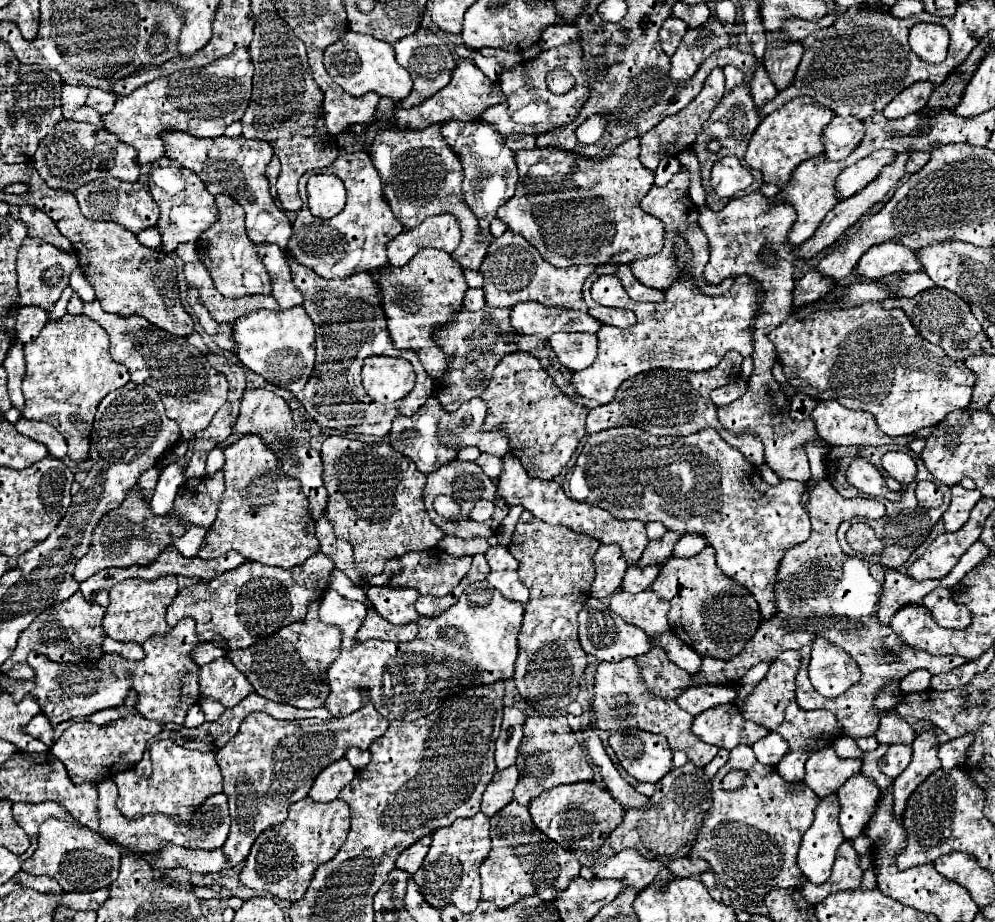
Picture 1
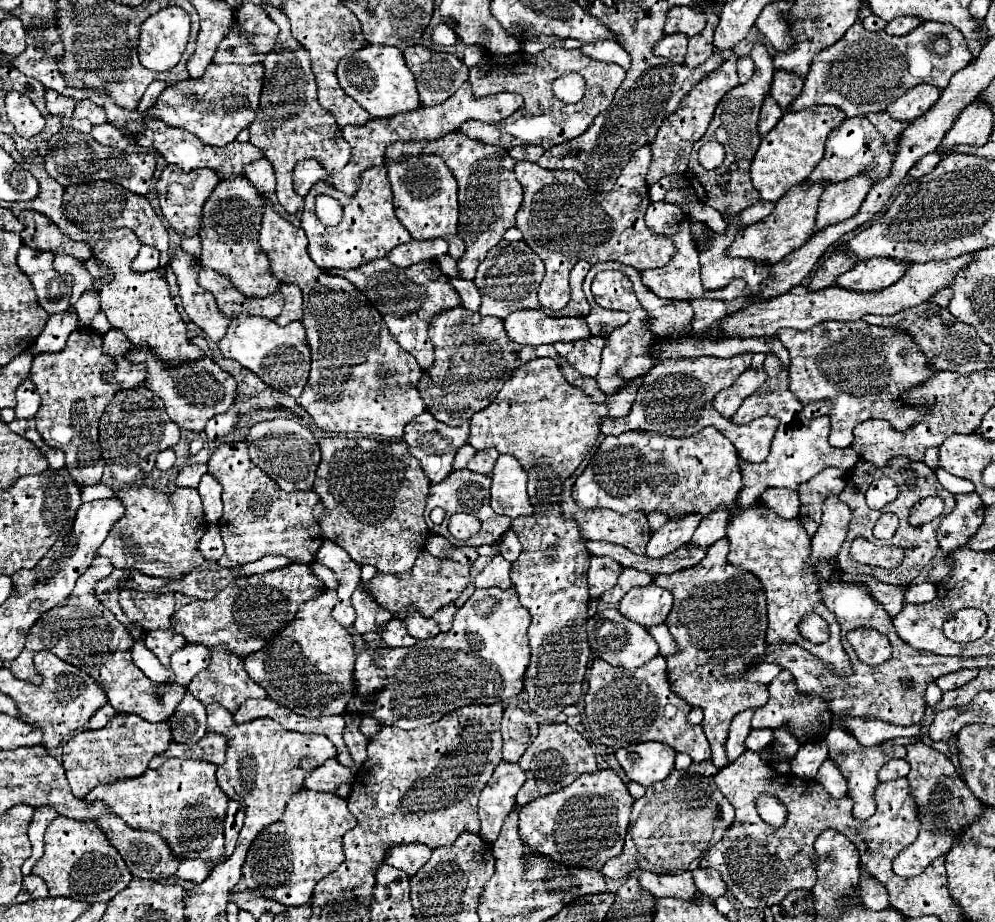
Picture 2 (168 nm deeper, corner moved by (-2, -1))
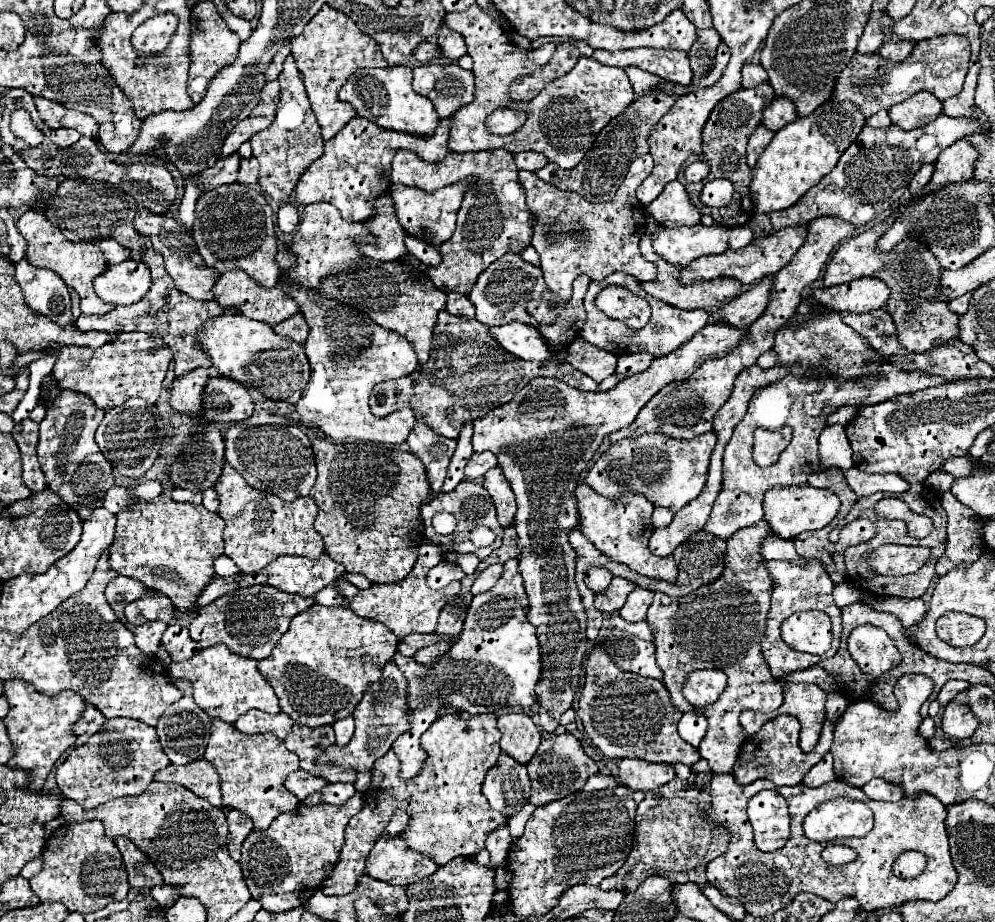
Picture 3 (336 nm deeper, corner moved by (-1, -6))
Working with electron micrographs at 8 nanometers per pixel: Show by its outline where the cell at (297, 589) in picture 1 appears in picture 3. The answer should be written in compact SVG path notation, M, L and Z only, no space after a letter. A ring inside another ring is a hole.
M248 586L228 596L220 596L220 600L200 608L200 612L190 622L188 630L190 636L198 640L202 648L224 642L238 656L262 660L270 656L280 636L288 630L292 616L296 616L300 610L306 610L312 604L314 598L300 598L300 594L288 594L276 590L274 586Z

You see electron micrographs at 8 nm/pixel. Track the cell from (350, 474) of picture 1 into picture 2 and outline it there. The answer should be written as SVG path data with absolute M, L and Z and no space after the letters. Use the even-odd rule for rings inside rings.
M319 439L321 463L313 483L315 493L323 503L323 517L319 519L323 539L333 541L343 547L357 565L373 565L377 571L401 573L411 571L417 555L425 549L429 539L429 527L423 519L425 497L431 487L429 477L423 473L419 461L409 455L407 443L401 439L395 441L377 441L377 439Z

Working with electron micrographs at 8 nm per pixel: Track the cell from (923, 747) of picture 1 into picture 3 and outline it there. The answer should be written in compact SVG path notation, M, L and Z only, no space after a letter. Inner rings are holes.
M950 702L942 714L942 732L950 740L964 740L974 734L978 728L978 718L966 704Z

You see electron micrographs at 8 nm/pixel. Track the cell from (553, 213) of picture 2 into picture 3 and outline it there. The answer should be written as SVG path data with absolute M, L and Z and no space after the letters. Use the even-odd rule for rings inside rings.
M644 154L630 164L630 170L620 184L616 196L606 204L592 204L576 192L562 192L556 186L540 180L534 172L520 170L520 184L526 190L526 206L532 212L532 246L540 256L540 268L546 286L560 302L568 302L572 296L572 282L578 274L588 274L592 280L604 280L612 272L632 274L638 282L656 280L656 264L648 262L640 250L638 242L646 226L646 208L636 198L636 188L652 172L652 156ZM576 222L588 226L588 246L580 246L572 238Z

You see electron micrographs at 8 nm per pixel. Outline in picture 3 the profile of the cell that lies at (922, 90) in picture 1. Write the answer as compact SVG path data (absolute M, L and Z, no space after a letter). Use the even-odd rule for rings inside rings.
M928 92L914 94L912 98L896 104L888 110L892 124L896 124L904 130L924 126L926 122L932 122L940 112L942 112L942 102L934 94L928 94Z

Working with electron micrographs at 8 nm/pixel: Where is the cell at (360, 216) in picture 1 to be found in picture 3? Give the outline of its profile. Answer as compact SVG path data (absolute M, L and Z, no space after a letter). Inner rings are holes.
M384 192L376 198L376 214L362 224L370 230L374 242L356 242L360 254L384 262L400 260L406 254L406 246L404 246L406 232L398 224L390 192Z

